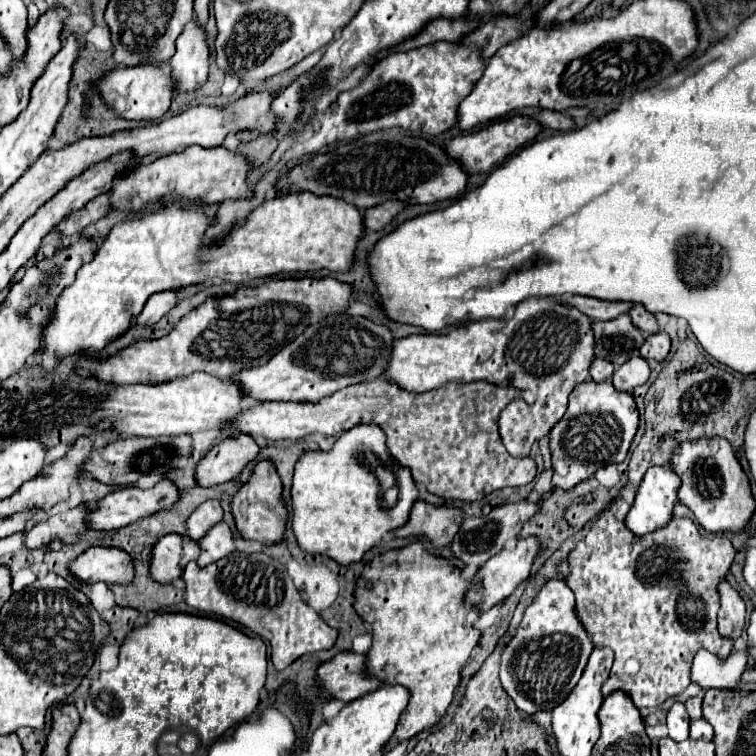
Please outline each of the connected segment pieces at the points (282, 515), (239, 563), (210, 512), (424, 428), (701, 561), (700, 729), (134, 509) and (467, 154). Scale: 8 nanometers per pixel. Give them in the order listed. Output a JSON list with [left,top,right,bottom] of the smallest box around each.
[[232,462,288,546],[184,552,338,670],[188,500,224,540],[234,376,536,500],[568,500,736,708],[690,718,712,742],[88,478,180,530],[446,116,542,172]]

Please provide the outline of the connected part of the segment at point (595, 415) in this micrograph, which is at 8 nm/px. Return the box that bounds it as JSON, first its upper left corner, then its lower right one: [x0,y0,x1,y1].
[550,382,638,488]

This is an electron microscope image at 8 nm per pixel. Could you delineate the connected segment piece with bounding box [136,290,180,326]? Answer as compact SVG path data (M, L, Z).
M168 290L168 292L160 292L160 294L152 294L152 298L148 298L144 310L140 312L140 316L136 318L136 324L144 324L144 326L152 326L156 324L168 310L172 310L178 302L178 292L180 290Z

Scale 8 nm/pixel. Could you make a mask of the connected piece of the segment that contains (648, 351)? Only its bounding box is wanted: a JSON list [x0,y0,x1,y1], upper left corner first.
[640,332,670,362]

